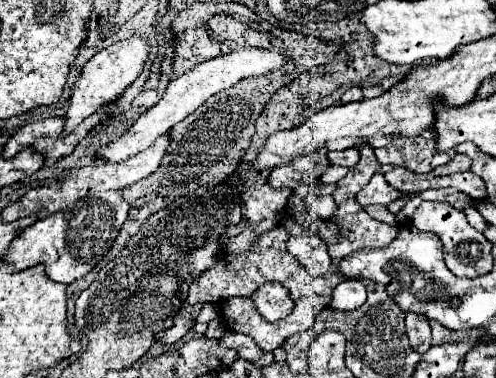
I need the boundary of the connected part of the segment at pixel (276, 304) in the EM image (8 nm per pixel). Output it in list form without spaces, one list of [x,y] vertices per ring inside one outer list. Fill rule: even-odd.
[[[265,283],[251,295],[257,311],[267,321],[283,319],[293,309],[293,299],[289,297],[289,291],[281,283]]]

